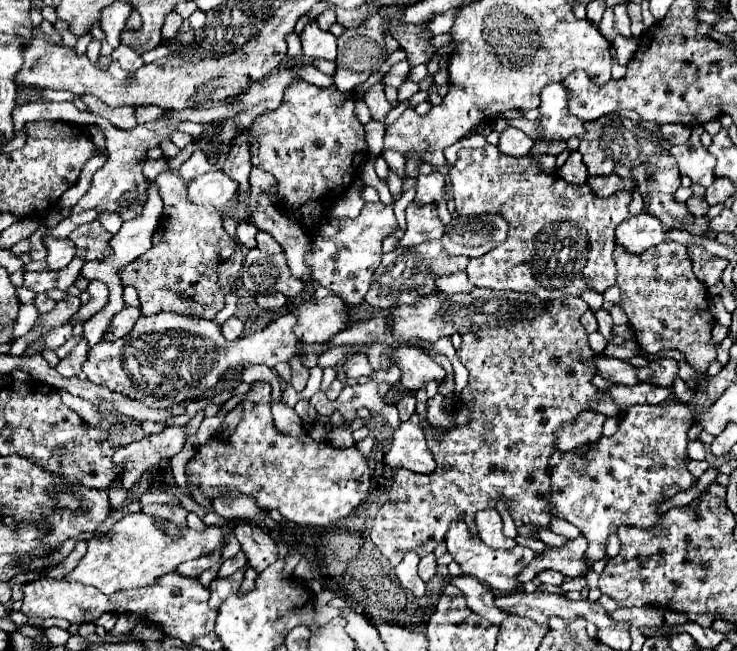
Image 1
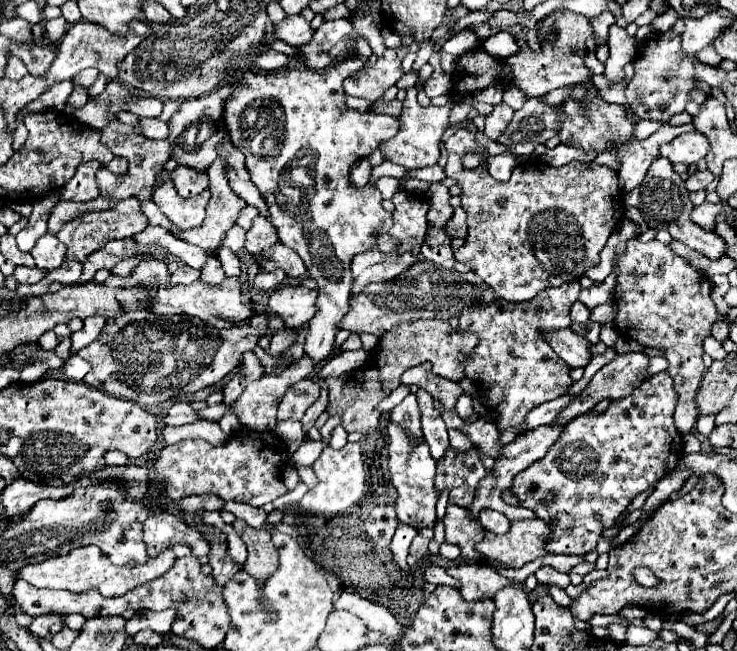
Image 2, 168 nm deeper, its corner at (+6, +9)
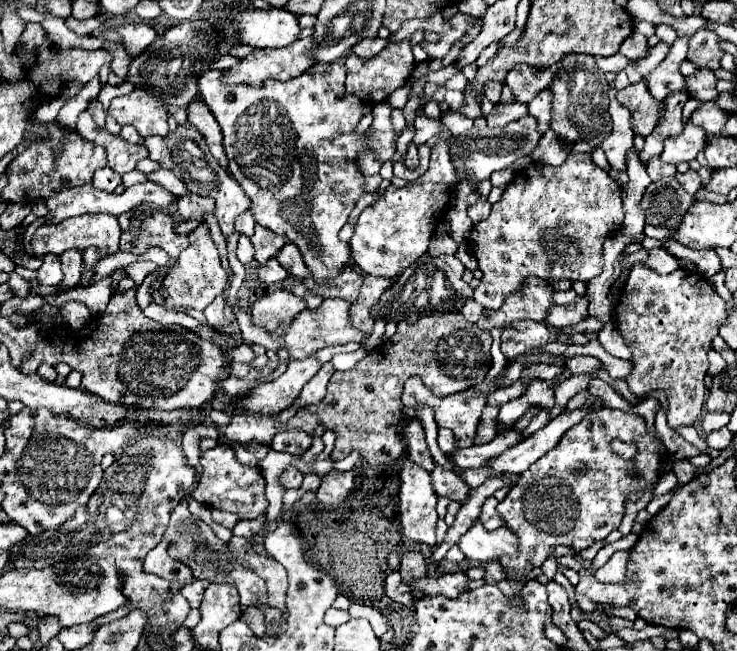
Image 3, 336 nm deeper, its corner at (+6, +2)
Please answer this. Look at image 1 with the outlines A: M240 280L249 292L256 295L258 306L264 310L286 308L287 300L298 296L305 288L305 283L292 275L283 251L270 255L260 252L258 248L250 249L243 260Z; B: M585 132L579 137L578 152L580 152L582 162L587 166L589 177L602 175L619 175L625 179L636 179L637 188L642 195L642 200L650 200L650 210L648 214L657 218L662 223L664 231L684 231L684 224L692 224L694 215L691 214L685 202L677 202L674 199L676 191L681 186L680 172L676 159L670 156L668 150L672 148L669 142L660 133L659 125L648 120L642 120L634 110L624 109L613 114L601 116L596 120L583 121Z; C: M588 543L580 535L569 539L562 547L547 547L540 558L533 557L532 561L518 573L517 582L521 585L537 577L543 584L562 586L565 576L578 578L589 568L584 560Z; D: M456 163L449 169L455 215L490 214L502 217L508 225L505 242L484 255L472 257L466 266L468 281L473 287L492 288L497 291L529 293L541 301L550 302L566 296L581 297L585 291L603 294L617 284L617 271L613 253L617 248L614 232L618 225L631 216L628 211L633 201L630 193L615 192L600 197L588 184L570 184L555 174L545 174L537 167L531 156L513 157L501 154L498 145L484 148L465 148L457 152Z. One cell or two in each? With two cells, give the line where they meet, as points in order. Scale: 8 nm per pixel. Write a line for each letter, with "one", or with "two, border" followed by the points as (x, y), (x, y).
A: two, border (256, 296), (280, 292), (288, 298)
B: one
C: two, border (537, 576), (544, 569), (552, 569), (560, 572), (564, 577)
D: one

